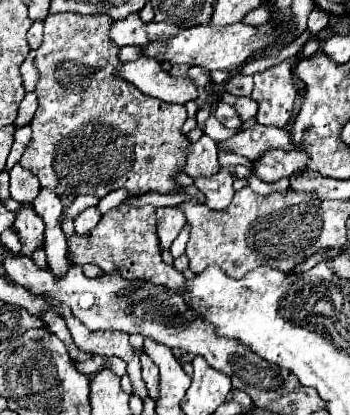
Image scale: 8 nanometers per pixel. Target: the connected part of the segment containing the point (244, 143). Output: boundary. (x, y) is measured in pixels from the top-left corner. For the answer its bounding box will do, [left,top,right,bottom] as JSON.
[219,123,303,161]

